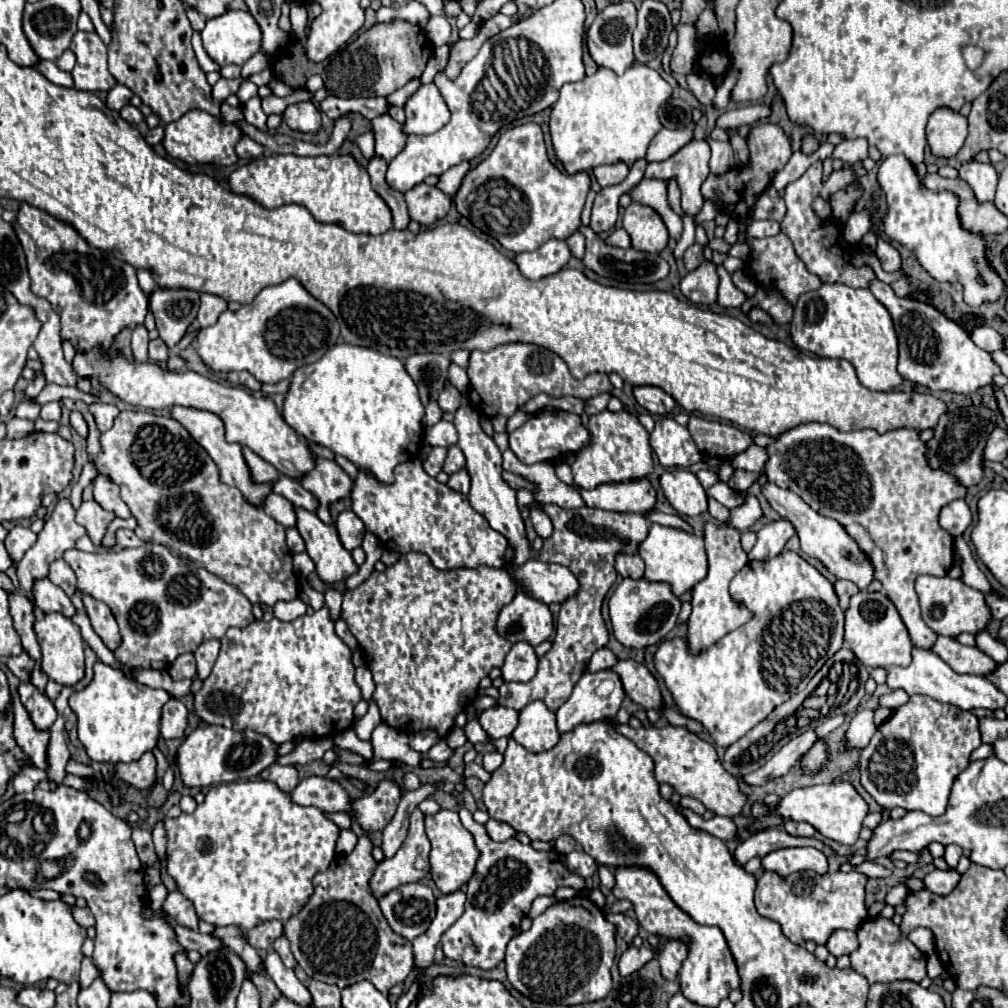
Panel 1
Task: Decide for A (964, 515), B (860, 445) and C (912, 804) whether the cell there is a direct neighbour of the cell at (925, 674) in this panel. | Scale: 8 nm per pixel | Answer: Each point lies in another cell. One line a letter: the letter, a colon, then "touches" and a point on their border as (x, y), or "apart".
A: apart
B: touches (921, 646)
C: touches (939, 701)

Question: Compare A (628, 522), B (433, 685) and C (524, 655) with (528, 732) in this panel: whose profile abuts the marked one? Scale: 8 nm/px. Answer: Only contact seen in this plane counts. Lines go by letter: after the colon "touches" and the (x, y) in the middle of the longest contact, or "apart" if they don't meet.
A: touches (539, 700)
B: apart
C: apart

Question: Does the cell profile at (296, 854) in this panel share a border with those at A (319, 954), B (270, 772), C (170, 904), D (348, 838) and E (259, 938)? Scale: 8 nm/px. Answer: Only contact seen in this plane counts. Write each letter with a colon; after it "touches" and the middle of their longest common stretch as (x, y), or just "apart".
A: touches (313, 890)
B: touches (275, 784)
C: touches (190, 901)
D: touches (337, 837)
E: touches (263, 921)

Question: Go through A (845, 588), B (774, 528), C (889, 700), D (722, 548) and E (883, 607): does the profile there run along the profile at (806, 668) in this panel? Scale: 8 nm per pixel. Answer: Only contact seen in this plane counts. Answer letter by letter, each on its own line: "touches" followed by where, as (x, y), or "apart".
A: touches (837, 598)
B: touches (769, 559)
C: apart
D: touches (730, 630)
E: touches (843, 627)

